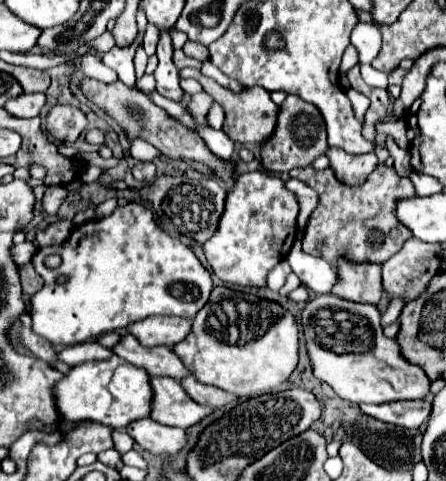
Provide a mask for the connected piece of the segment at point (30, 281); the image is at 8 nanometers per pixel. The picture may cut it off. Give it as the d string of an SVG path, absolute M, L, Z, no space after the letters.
M31 262L25 264L25 266L19 270L19 274L21 274L21 284L23 284L23 300L25 300L27 308L29 308L29 296L35 294L35 292L43 286L43 280L41 280L41 276L33 270Z

